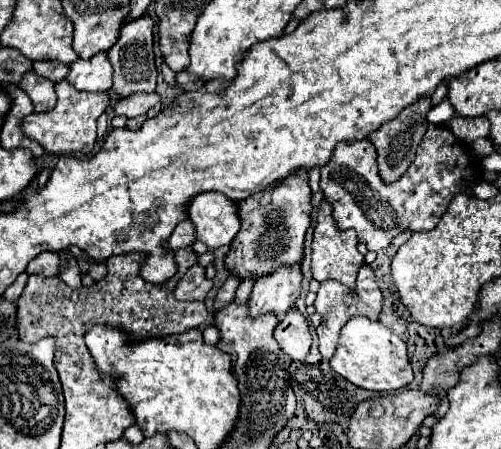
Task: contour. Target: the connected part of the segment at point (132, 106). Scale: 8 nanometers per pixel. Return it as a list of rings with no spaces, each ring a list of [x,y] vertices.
[[[155,92],[151,94],[135,94],[135,96],[127,96],[117,100],[117,104],[113,106],[115,116],[125,116],[125,118],[137,118],[147,114],[149,108],[153,108],[155,104],[159,104],[159,96]]]

